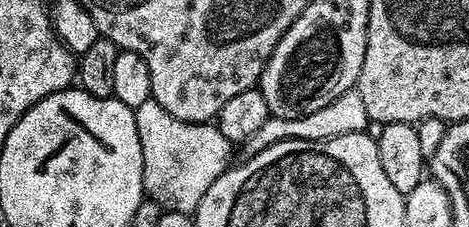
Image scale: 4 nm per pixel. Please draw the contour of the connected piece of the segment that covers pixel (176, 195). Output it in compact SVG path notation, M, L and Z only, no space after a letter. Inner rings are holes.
M154 98L133 108L133 113L144 157L143 192L165 210L197 211L198 203L204 193L208 193L212 181L216 181L216 177L228 169L232 144L213 122L180 121L180 117L172 117L172 113L168 113L168 109L164 109L164 105L157 103Z

